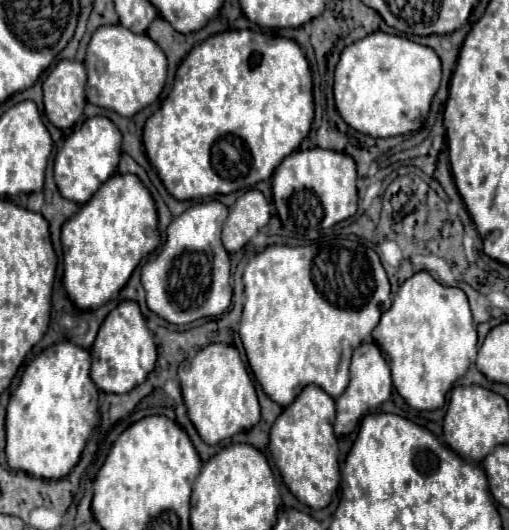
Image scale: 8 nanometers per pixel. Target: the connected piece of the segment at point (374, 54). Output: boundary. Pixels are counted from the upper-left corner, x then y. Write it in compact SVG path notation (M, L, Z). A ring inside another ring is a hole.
M373 32L341 52L335 68L335 104L341 118L373 138L415 132L423 126L441 82L441 60L429 46L407 38Z

